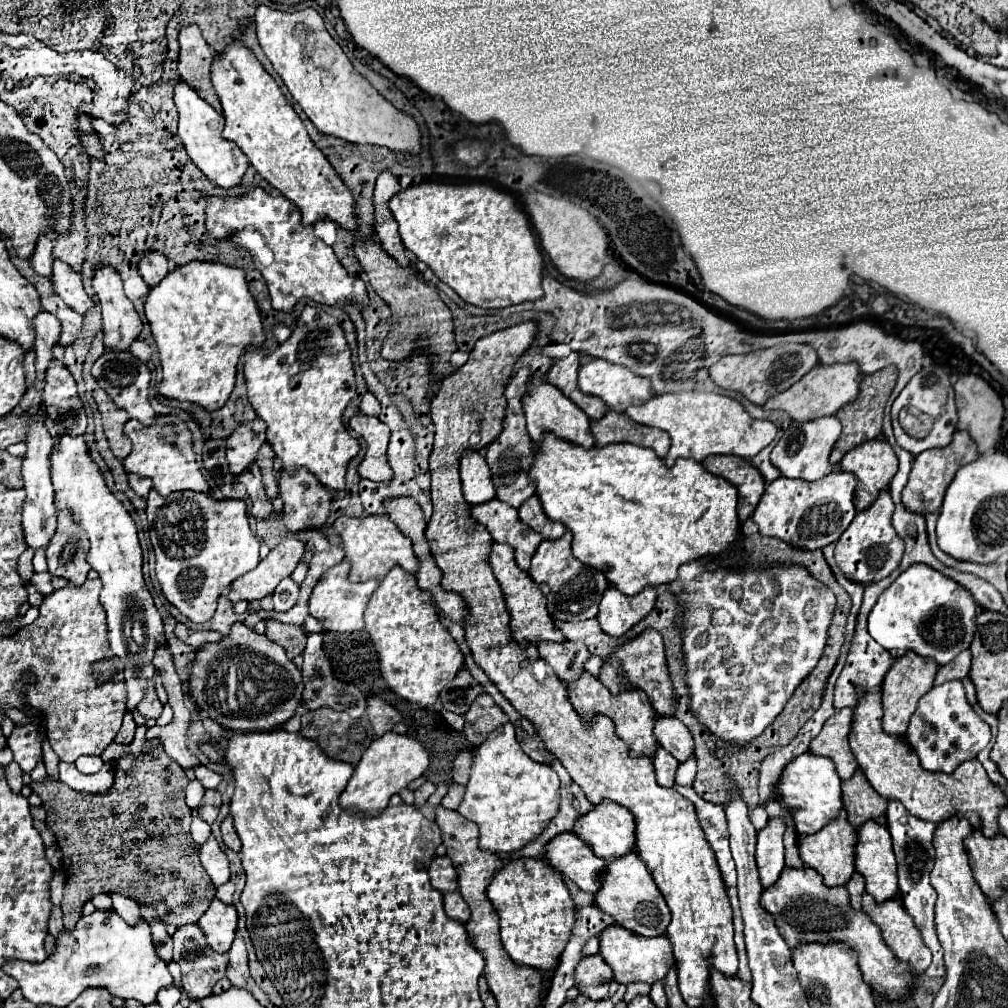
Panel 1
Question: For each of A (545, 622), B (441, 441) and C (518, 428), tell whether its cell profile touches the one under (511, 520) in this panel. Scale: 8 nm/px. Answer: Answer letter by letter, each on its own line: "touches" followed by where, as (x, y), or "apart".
A: touches (514, 554)
B: touches (480, 523)
C: touches (506, 502)

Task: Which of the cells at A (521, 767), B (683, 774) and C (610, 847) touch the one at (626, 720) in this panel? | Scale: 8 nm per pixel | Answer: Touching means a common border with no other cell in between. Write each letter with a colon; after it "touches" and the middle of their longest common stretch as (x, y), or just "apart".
A: apart
B: apart
C: apart

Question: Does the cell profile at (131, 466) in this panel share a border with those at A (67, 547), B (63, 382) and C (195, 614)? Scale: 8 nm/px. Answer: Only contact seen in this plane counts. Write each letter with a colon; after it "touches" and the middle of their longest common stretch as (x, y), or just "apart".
A: apart
B: apart
C: touches (177, 490)

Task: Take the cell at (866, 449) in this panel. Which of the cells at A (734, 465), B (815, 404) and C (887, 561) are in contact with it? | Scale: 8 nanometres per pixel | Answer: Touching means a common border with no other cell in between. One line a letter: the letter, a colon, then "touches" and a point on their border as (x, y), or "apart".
A: apart
B: apart
C: touches (874, 501)

